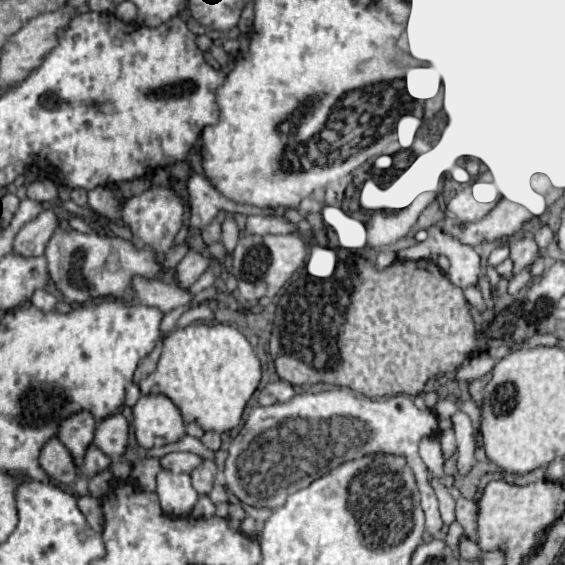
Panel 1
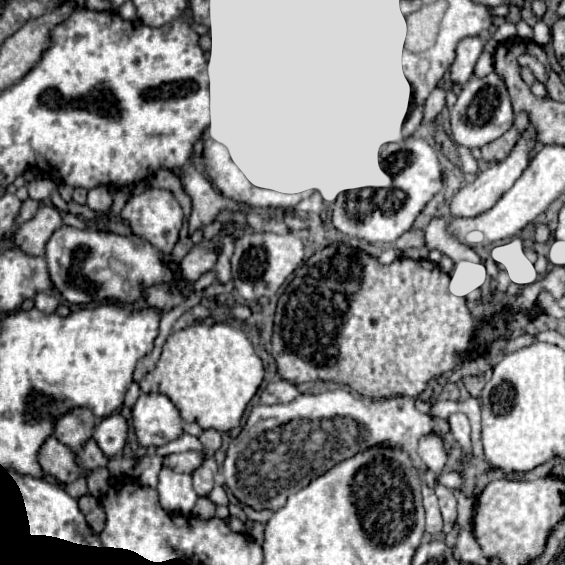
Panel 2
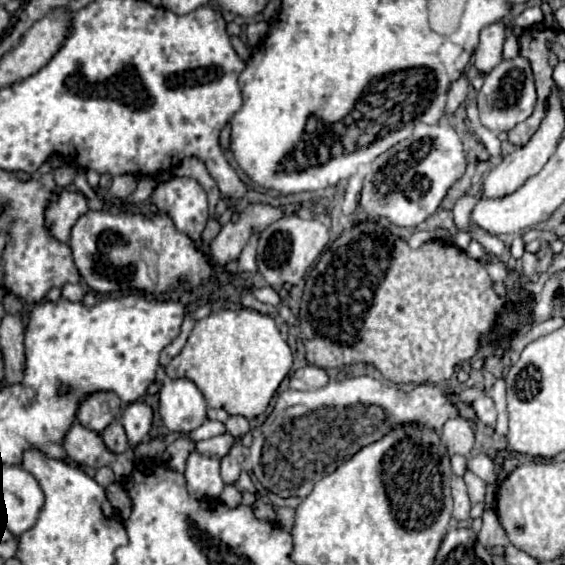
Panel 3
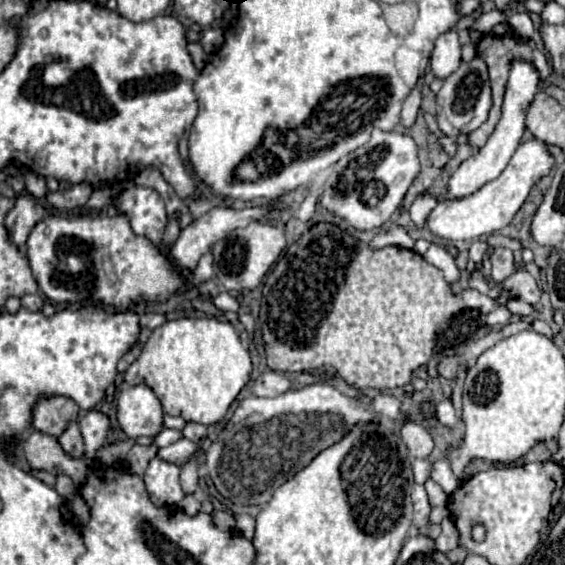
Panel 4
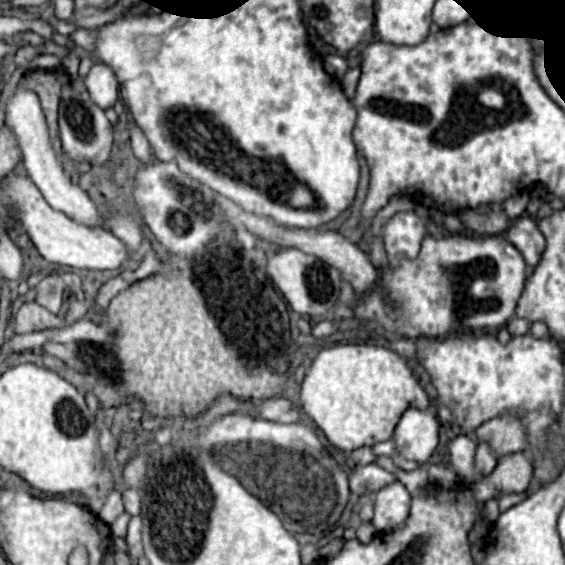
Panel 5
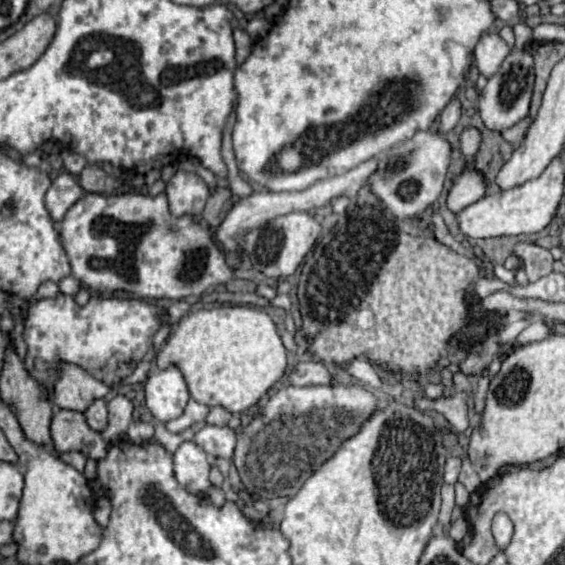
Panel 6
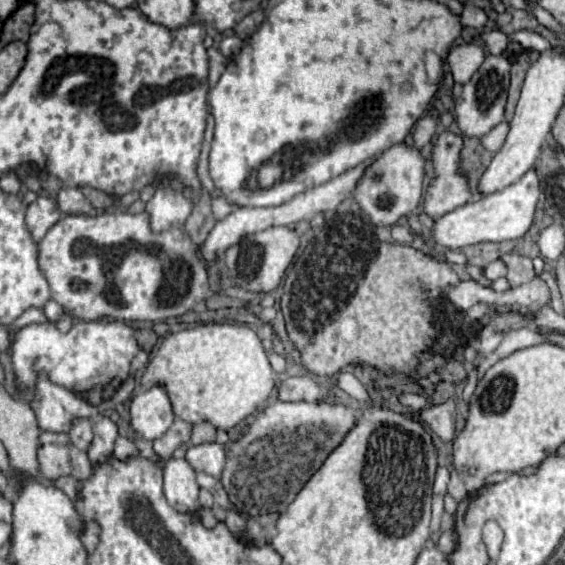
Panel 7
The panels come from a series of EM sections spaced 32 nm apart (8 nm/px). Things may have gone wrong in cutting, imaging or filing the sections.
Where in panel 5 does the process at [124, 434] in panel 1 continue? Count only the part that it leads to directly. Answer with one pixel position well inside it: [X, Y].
[461, 451]

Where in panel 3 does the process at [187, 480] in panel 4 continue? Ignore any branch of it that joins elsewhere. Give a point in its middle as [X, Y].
[232, 464]

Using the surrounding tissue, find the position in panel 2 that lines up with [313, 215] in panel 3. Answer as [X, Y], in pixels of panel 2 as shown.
[287, 229]

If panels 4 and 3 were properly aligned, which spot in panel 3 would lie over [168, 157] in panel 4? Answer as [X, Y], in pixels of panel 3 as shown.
[211, 150]

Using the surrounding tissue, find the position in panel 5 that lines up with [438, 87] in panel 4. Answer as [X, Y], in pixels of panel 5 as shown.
[110, 118]

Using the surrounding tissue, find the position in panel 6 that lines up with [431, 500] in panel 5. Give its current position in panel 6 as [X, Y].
[151, 460]

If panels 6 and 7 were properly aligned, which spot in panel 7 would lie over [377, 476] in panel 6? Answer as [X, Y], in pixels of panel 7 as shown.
[366, 489]

